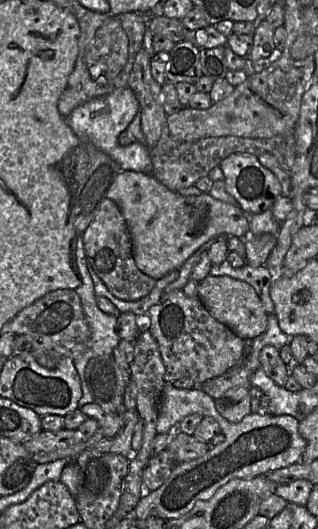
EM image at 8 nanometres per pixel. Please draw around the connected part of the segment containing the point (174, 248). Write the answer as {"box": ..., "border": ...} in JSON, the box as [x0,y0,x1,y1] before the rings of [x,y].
{"box":[106,170,254,280],"border":[[[122,170],[114,182],[108,188],[106,194],[106,198],[114,201],[121,210],[121,213],[126,221],[129,234],[132,241],[133,248],[133,257],[136,263],[137,268],[143,272],[144,274],[158,280],[162,277],[166,276],[172,271],[179,270],[179,268],[184,264],[184,262],[204,243],[209,241],[211,238],[219,236],[219,235],[229,235],[236,237],[246,237],[248,231],[250,230],[249,225],[249,215],[254,214],[246,214],[239,206],[234,206],[229,203],[225,203],[223,201],[217,200],[213,198],[209,193],[202,193],[198,196],[183,196],[178,192],[172,191],[168,189],[166,186],[161,184],[152,174],[146,174],[142,172]]]}

